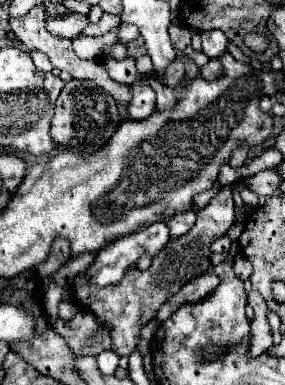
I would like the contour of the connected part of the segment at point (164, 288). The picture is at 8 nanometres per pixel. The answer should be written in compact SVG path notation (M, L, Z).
M230 187L220 189L220 193L216 193L216 197L204 209L200 209L196 213L196 217L198 219L196 219L194 227L186 235L172 239L170 245L166 245L166 249L162 249L162 253L152 259L150 269L146 269L146 271L138 271L136 267L128 269L126 277L120 283L108 285L108 287L88 285L88 291L86 291L86 279L82 273L74 279L78 303L82 307L88 307L98 317L98 321L108 323L112 327L112 339L114 339L114 353L116 355L120 355L120 357L130 355L138 343L140 329L152 317L156 317L160 305L170 295L174 295L186 281L208 271L210 255L212 255L210 243L214 239L226 235L226 231L234 223L234 201L232 201Z

